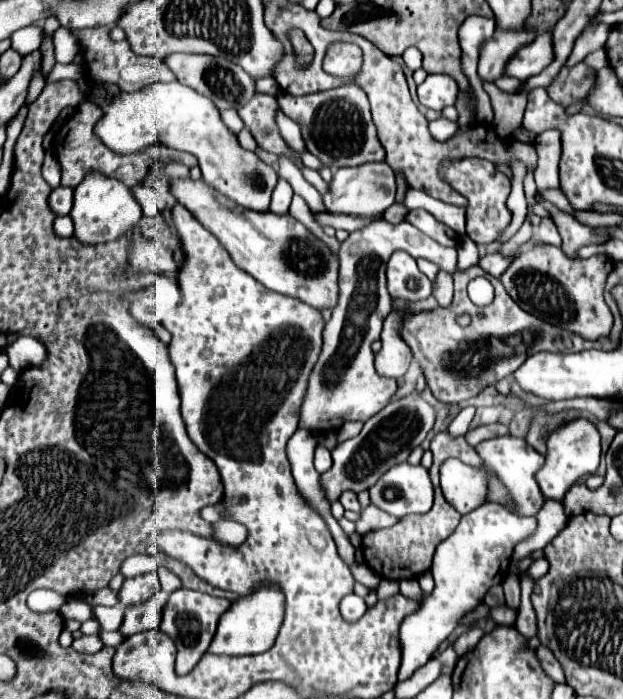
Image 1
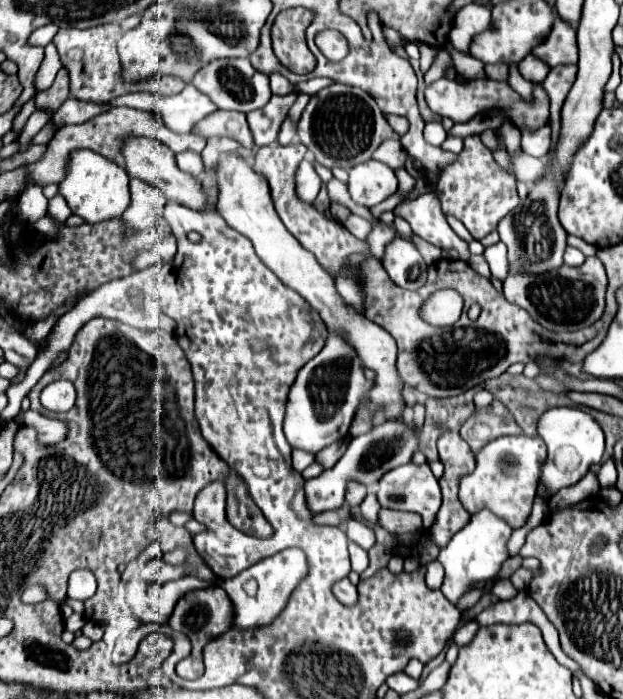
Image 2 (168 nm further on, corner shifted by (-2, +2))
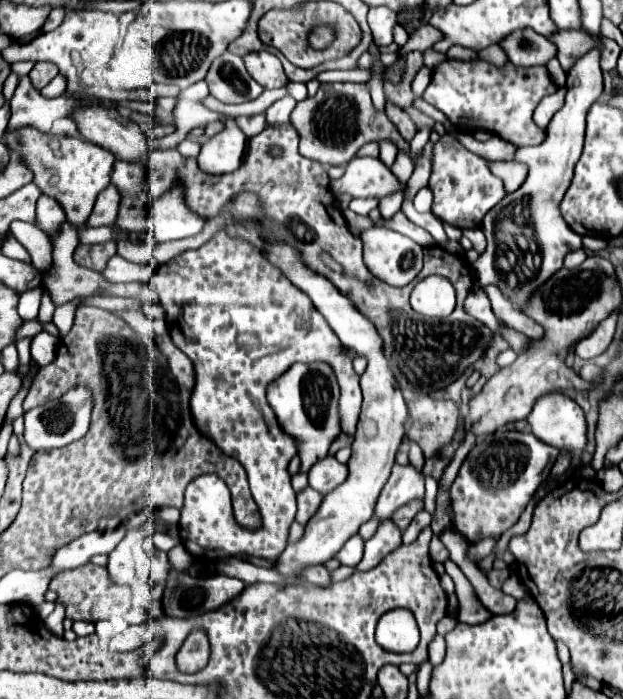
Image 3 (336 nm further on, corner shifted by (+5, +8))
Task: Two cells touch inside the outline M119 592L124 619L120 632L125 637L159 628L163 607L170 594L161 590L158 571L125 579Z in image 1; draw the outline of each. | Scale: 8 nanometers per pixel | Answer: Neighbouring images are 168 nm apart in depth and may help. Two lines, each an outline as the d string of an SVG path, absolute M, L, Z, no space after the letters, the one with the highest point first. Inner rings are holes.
M158 571L144 573L137 577L125 579L119 592L120 606L126 608L129 605L136 605L150 599L150 597L161 590Z
M159 590L147 601L126 606L123 624L120 627L123 636L130 637L130 635L159 628L162 621L161 613L169 597L169 593Z

